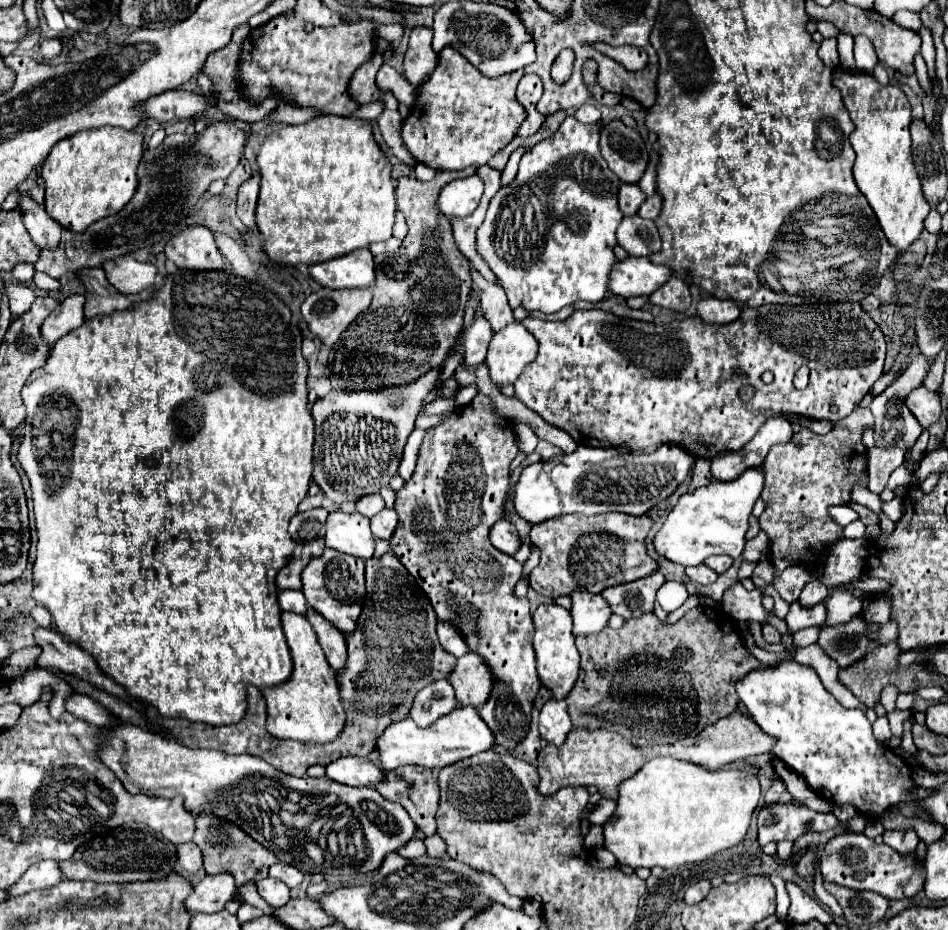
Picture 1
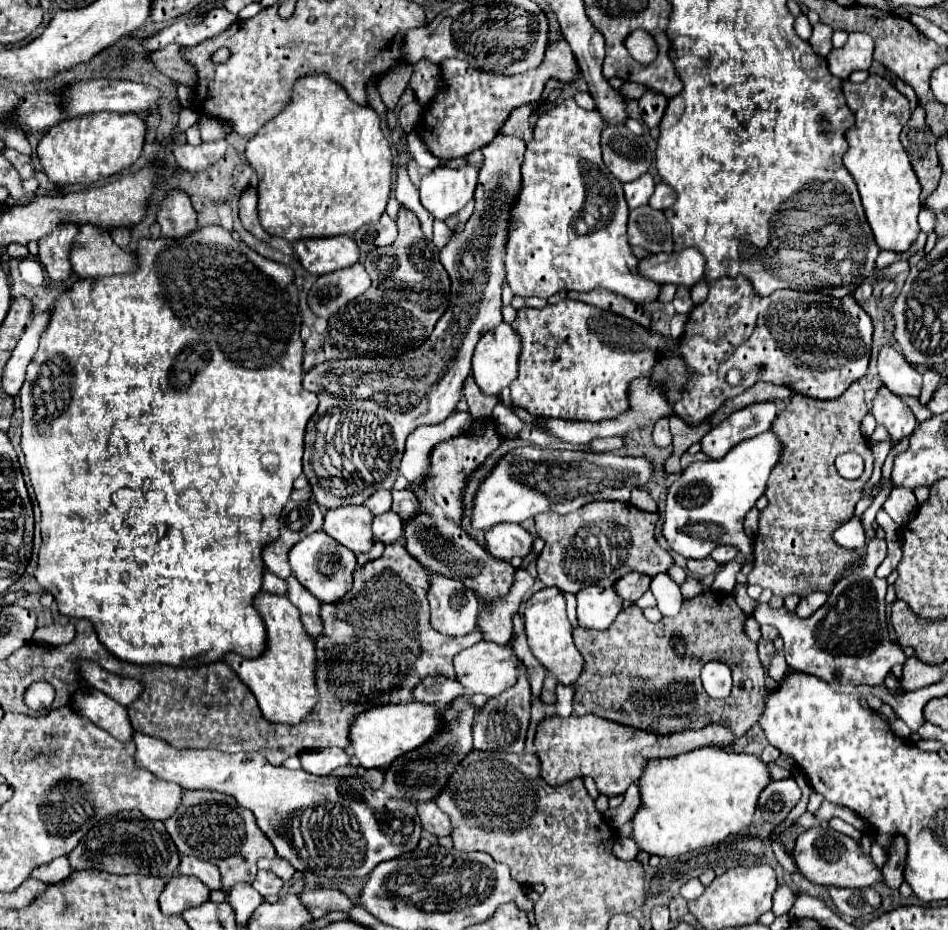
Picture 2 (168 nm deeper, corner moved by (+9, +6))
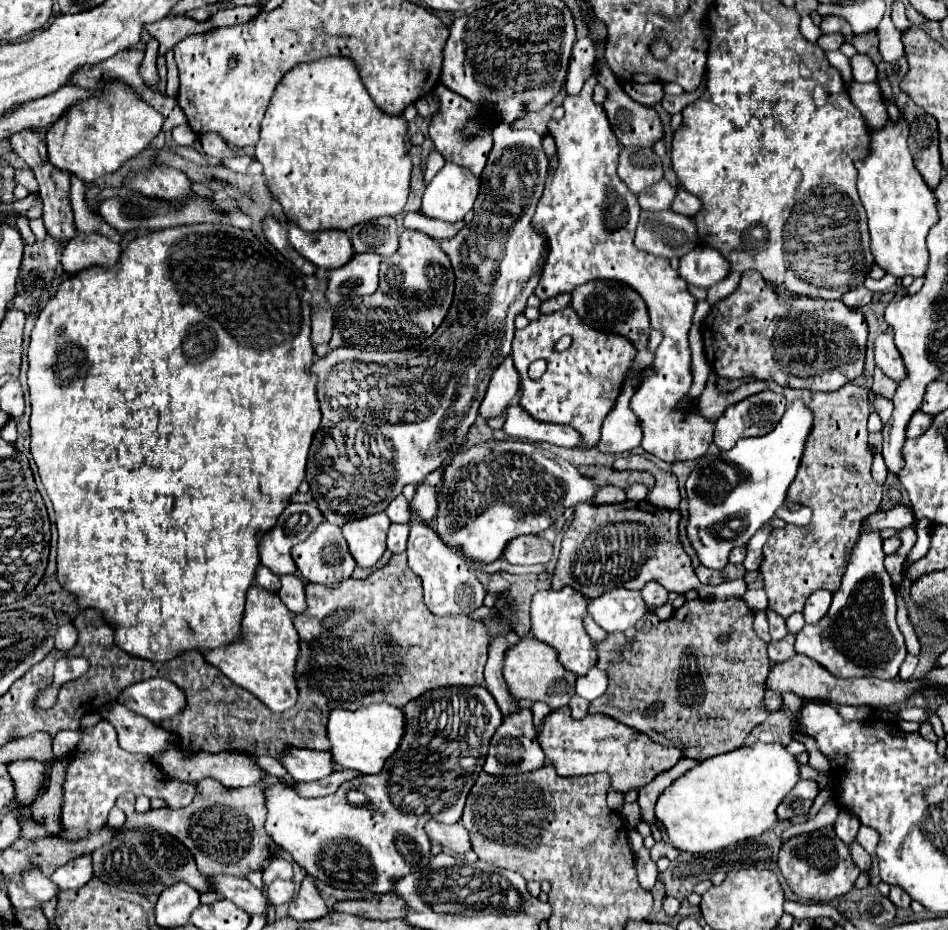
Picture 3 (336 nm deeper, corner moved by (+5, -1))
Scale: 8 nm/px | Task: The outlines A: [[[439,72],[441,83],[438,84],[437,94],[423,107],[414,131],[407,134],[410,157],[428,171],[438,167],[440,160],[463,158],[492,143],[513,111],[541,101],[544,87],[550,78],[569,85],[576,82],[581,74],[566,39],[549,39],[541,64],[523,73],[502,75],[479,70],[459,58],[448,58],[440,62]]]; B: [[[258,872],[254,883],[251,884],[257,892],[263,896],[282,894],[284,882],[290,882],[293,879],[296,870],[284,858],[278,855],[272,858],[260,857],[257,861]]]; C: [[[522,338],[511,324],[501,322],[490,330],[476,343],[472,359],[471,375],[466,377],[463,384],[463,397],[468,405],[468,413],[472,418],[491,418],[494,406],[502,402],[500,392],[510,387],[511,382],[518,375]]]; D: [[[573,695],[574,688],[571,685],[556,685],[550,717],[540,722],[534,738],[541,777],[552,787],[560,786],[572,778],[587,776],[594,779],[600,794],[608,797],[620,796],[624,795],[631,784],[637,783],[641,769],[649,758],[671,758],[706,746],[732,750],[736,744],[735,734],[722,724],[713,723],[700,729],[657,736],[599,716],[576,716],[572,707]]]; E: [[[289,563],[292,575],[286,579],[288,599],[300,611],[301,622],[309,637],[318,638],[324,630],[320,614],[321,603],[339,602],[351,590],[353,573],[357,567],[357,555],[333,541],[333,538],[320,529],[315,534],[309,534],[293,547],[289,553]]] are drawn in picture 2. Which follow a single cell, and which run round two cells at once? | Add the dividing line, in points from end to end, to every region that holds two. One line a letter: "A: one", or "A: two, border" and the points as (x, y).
A: two, border (414, 131), (424, 146), (439, 160)
B: two, border (259, 870), (266, 869), (272, 871), (283, 882)
C: two, border (472, 374), (474, 382), (484, 393), (499, 395)
D: two, border (573, 713), (562, 720), (559, 717), (550, 717)
E: two, border (292, 576), (306, 590), (321, 602)

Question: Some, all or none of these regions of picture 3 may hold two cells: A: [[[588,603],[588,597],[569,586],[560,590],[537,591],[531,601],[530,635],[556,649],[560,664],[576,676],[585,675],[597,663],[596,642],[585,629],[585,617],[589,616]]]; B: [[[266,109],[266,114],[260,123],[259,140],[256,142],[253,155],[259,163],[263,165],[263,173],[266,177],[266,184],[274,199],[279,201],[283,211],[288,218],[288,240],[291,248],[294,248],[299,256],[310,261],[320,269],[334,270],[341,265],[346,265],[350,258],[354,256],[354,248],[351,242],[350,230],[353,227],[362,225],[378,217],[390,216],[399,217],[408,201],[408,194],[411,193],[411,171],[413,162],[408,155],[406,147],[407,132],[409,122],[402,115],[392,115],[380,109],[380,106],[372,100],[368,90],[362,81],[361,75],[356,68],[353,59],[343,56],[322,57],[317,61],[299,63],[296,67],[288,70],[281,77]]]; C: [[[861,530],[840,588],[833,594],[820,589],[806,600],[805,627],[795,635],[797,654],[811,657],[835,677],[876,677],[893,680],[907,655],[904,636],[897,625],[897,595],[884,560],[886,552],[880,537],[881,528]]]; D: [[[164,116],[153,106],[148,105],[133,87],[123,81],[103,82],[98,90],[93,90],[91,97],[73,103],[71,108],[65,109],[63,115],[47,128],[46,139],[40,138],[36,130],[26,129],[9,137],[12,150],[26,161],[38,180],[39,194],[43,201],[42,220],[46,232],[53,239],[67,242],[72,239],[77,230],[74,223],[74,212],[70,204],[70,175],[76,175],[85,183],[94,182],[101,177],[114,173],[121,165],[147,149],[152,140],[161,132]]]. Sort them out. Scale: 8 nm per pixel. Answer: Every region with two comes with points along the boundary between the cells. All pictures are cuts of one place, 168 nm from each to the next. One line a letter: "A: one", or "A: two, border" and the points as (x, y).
A: one
B: two, border (289, 223), (293, 222), (308, 231), (319, 231), (327, 228), (342, 228), (349, 231)
C: two, border (833, 594), (825, 614), (814, 623), (806, 624)
D: two, border (45, 140), (49, 160), (54, 165), (71, 173)

